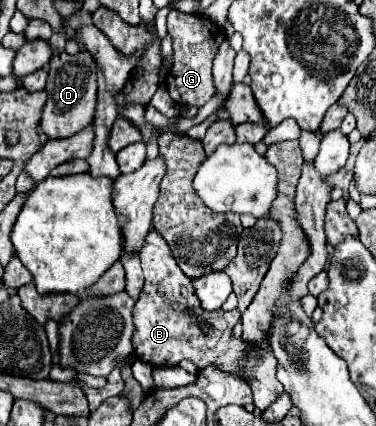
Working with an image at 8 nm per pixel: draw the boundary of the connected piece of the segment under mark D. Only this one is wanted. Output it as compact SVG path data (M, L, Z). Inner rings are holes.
M66 52L52 56L48 72L48 102L42 112L40 128L48 138L70 138L72 134L82 132L90 122L96 106L96 64L92 62L90 52L78 52L68 56Z

